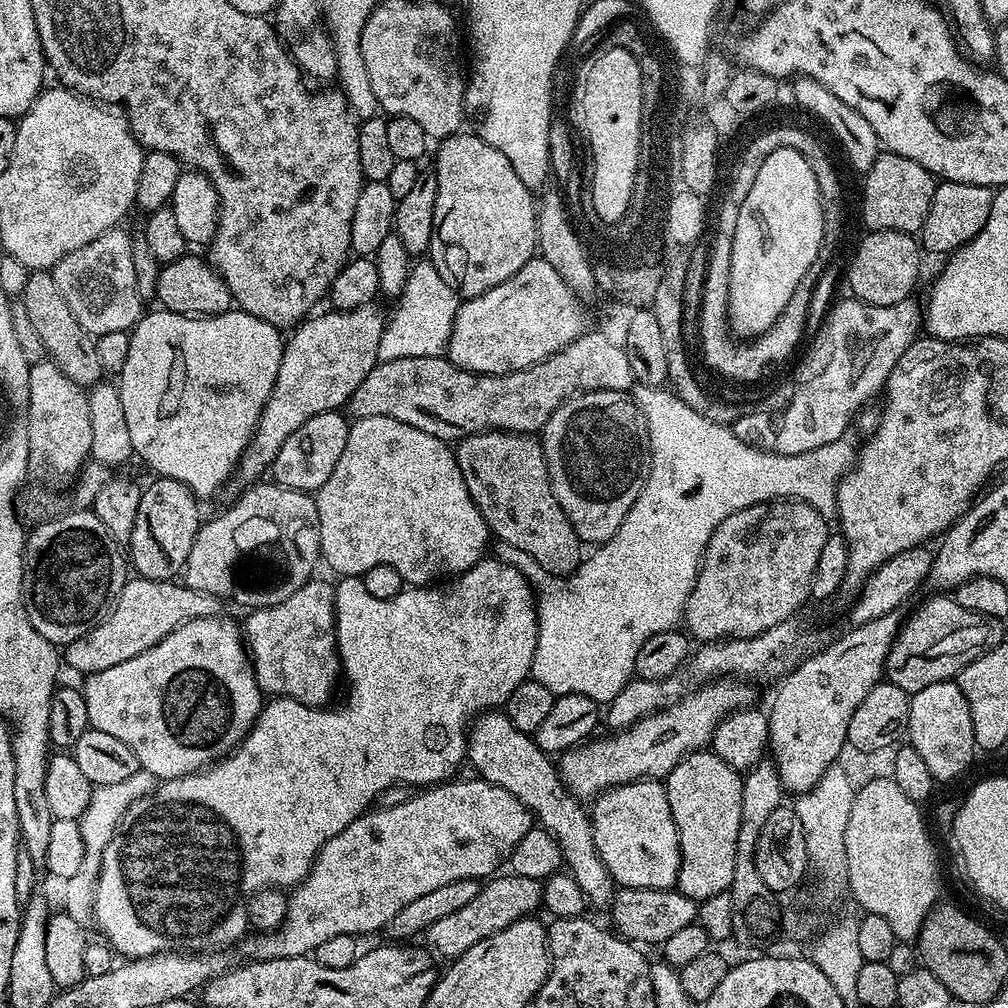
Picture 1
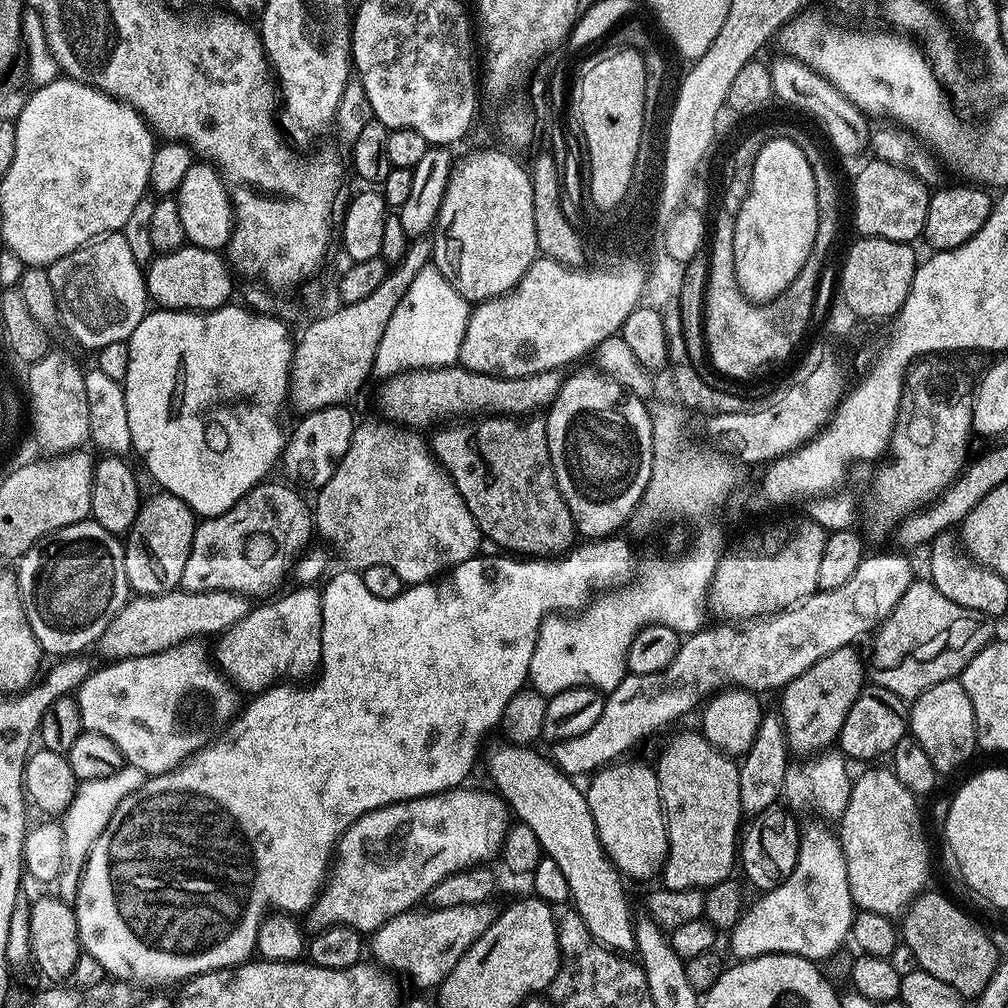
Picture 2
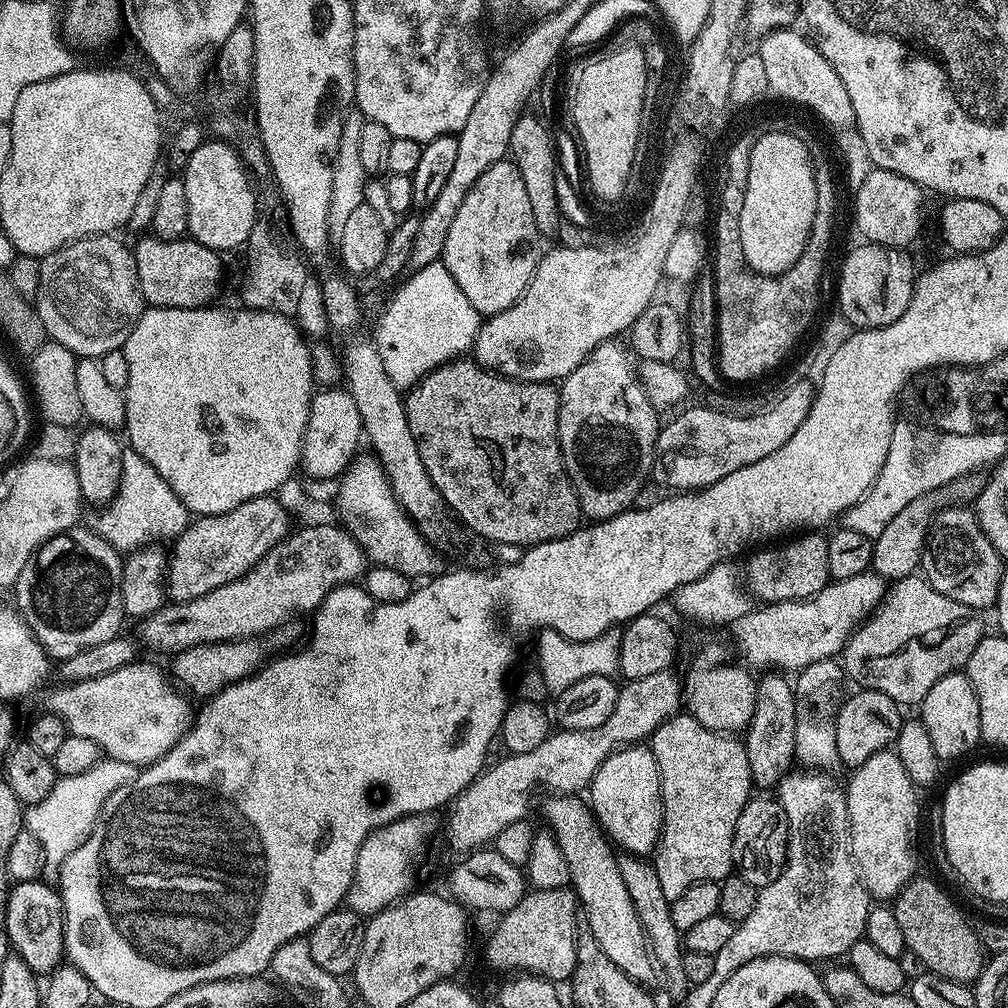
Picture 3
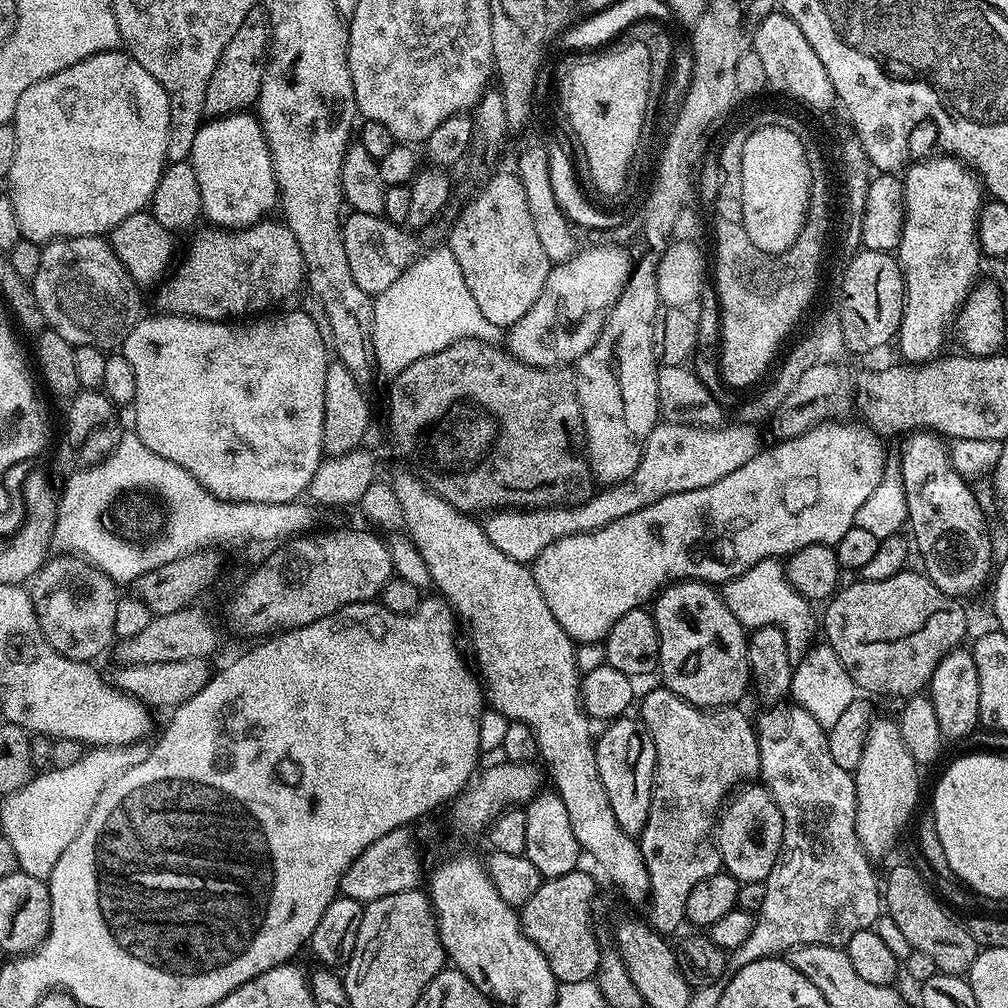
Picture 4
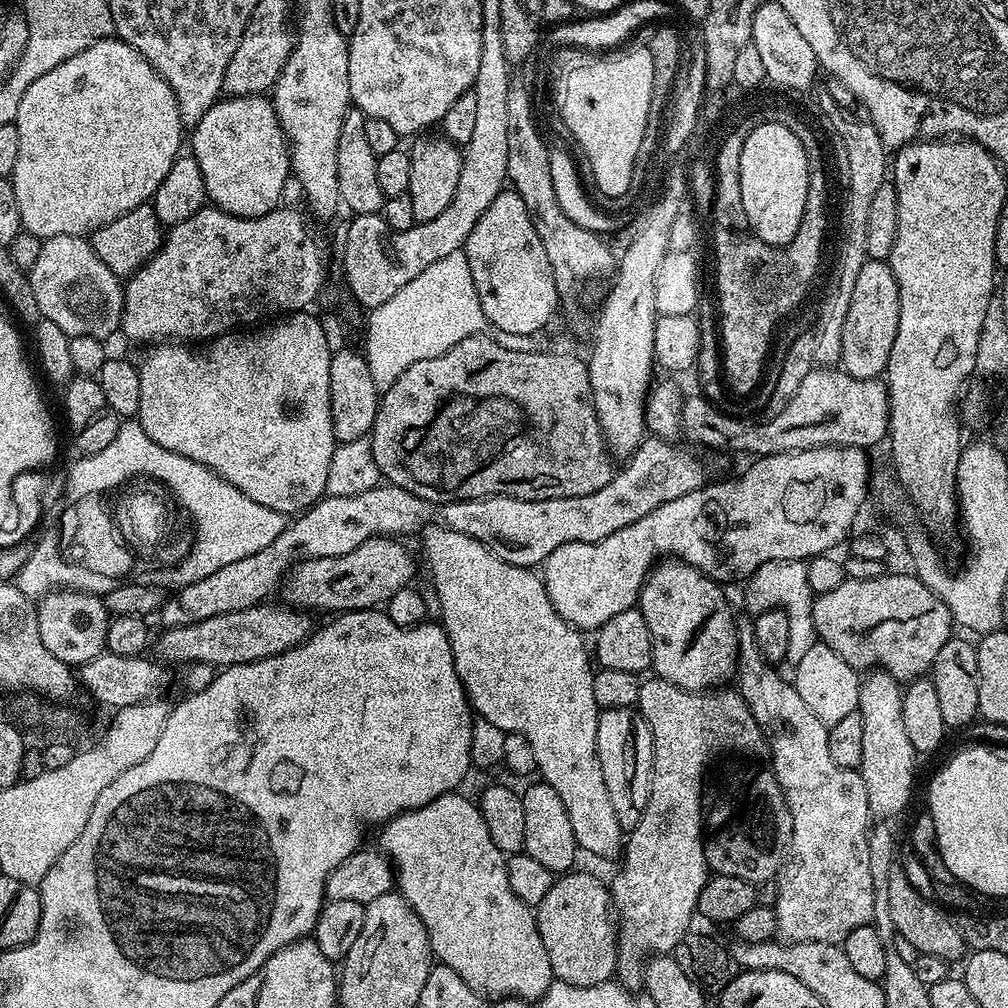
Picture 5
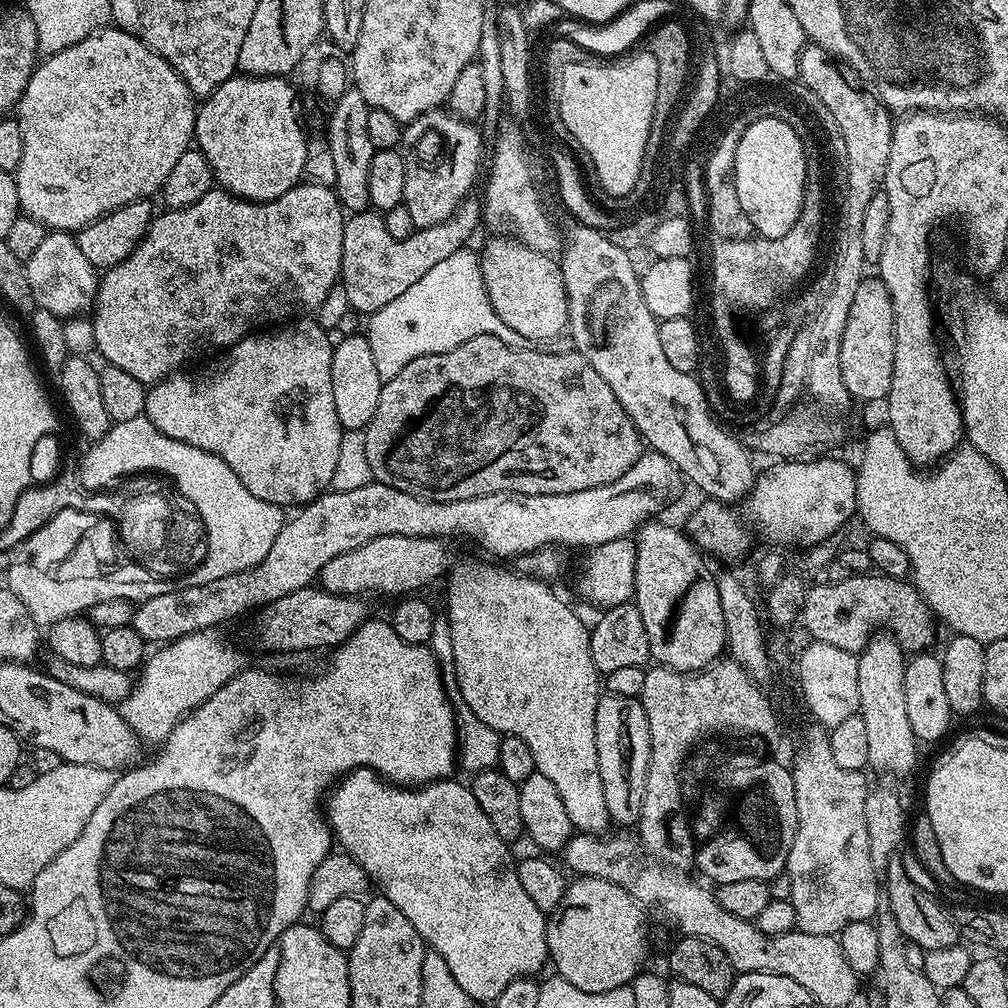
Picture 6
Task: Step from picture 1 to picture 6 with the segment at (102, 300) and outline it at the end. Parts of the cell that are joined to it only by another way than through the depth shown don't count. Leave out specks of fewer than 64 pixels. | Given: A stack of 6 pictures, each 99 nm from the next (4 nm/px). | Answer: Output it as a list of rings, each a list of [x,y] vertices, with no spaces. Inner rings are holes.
[[[49,231],[42,238],[38,250],[26,261],[30,286],[34,290],[36,307],[61,318],[83,317],[93,311],[96,302],[98,269],[78,250],[78,242],[71,232]]]

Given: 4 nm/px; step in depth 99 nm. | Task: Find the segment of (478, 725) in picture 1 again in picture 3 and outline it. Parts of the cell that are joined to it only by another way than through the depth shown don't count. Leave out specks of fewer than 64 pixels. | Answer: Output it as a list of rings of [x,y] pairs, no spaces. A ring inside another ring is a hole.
[[[552,798],[544,808],[544,816],[548,819],[547,827],[555,836],[558,846],[562,846],[562,854],[566,854],[566,866],[570,866],[570,884],[576,893],[579,907],[588,915],[586,927],[594,934],[598,946],[602,946],[602,954],[626,974],[635,984],[652,986],[656,976],[658,980],[658,965],[652,959],[652,950],[648,942],[648,935],[644,933],[642,922],[638,922],[638,914],[634,910],[634,902],[630,902],[630,894],[622,882],[622,874],[618,874],[617,855],[608,843],[607,837],[599,830],[591,809],[578,798]]]

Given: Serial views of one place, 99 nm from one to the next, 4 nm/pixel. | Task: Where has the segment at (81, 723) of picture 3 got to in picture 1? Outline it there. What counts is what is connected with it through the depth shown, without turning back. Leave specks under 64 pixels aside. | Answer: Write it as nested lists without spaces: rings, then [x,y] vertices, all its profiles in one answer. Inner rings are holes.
[[[217,614],[206,618],[195,616],[192,620],[185,620],[173,632],[166,634],[160,642],[150,646],[142,654],[138,654],[118,666],[110,666],[110,670],[91,673],[87,677],[88,685],[83,685],[82,691],[86,698],[89,725],[102,730],[106,734],[114,734],[114,738],[126,742],[126,746],[130,746],[130,750],[134,750],[141,769],[161,781],[173,780],[176,776],[186,776],[189,772],[201,771],[209,767],[213,762],[227,756],[247,736],[248,731],[252,729],[254,722],[260,716],[260,709],[266,703],[259,686],[256,685],[256,675],[252,673],[252,661],[242,635],[241,625],[239,623],[235,624],[232,620],[223,620],[222,617],[223,615]]]

